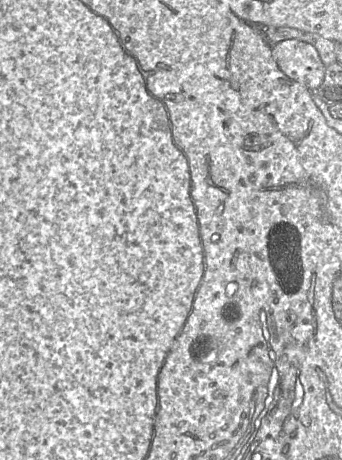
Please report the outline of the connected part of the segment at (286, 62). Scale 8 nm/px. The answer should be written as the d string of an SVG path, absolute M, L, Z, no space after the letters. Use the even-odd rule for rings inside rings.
M287 39L272 45L272 52L277 65L289 78L303 84L313 93L322 84L326 66L312 44Z

